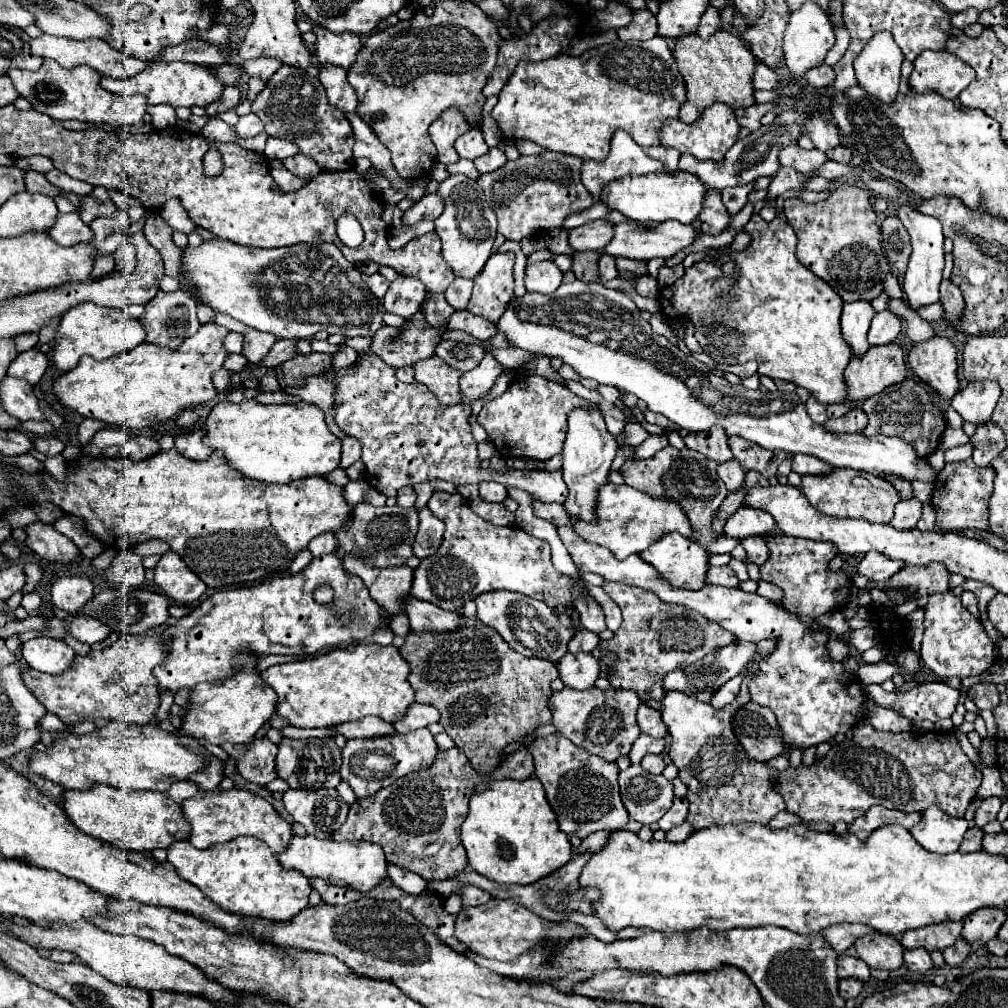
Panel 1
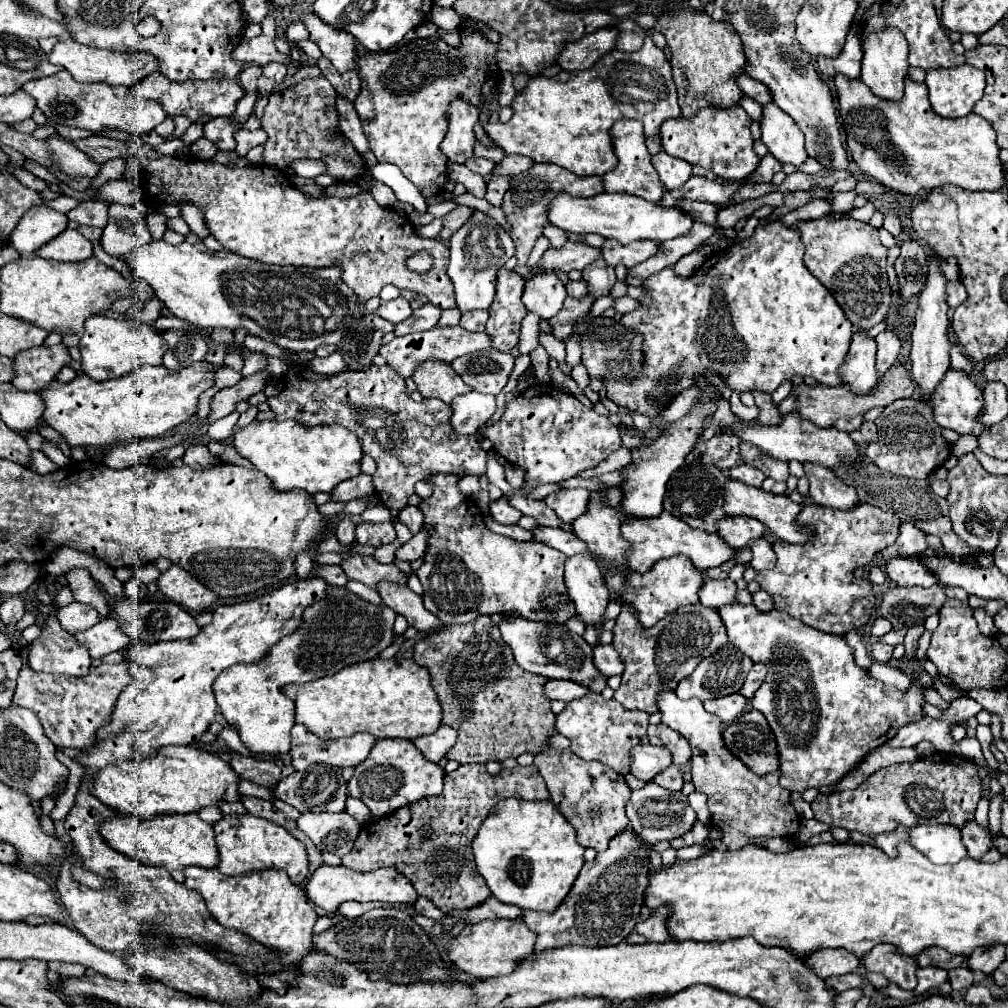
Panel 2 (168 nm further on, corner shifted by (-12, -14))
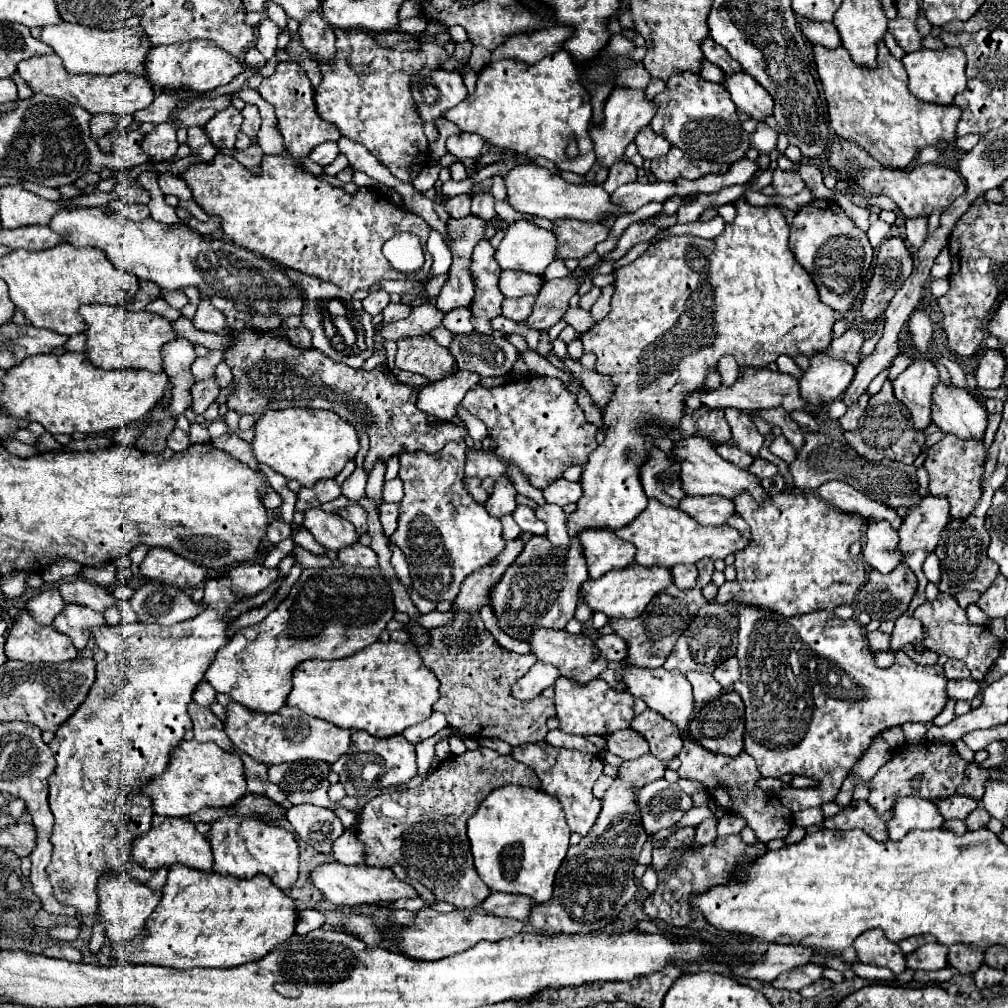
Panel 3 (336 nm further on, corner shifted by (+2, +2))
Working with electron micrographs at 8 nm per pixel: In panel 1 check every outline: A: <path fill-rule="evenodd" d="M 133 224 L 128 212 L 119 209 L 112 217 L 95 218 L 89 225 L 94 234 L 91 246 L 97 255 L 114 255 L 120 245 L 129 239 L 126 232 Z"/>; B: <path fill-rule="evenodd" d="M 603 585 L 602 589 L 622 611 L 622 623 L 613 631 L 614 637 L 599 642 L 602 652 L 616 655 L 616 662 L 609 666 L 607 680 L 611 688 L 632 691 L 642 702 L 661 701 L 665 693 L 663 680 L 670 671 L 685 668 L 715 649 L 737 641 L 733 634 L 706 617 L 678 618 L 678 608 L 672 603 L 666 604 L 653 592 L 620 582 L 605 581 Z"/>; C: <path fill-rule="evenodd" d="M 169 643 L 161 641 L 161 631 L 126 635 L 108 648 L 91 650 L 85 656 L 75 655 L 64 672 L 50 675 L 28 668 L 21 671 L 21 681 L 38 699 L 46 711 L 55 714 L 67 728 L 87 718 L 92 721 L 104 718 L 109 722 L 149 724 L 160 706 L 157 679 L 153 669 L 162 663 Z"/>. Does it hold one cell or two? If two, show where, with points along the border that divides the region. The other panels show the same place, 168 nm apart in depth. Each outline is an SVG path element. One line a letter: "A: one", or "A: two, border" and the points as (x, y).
A: one
B: one
C: one

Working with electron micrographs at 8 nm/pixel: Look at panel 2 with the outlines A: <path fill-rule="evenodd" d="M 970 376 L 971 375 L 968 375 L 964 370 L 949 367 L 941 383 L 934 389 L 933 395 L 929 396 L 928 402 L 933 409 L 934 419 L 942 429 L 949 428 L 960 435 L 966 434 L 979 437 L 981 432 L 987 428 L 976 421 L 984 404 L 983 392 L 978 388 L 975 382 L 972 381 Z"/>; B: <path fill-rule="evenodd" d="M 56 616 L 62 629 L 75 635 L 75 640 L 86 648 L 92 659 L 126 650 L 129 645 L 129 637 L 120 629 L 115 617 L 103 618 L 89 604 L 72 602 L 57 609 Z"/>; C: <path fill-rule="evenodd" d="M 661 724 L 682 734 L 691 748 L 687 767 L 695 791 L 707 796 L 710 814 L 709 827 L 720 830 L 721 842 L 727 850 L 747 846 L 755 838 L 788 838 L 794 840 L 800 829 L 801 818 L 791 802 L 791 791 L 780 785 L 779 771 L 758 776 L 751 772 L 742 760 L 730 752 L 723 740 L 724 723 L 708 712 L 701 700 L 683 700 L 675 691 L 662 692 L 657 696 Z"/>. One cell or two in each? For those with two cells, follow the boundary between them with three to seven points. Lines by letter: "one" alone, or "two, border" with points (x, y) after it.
A: one
B: two, border (103, 618), (89, 627), (75, 635)
C: one

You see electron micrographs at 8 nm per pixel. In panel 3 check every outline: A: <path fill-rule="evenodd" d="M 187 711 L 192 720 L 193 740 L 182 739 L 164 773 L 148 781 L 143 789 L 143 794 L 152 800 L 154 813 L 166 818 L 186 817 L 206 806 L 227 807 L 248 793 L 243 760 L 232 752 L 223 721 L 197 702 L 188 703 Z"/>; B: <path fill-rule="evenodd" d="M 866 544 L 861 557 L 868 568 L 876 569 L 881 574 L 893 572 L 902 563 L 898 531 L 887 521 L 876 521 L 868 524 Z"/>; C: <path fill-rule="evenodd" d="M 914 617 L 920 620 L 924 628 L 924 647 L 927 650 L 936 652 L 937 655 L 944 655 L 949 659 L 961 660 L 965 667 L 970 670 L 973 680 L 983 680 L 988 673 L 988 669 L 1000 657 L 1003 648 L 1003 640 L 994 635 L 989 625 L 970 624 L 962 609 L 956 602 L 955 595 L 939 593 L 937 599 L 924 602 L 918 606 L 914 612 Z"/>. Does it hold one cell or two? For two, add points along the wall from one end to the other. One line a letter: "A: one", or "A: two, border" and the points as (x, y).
A: two, border (193, 739), (200, 742), (213, 741), (220, 748), (231, 752)
B: one
C: one

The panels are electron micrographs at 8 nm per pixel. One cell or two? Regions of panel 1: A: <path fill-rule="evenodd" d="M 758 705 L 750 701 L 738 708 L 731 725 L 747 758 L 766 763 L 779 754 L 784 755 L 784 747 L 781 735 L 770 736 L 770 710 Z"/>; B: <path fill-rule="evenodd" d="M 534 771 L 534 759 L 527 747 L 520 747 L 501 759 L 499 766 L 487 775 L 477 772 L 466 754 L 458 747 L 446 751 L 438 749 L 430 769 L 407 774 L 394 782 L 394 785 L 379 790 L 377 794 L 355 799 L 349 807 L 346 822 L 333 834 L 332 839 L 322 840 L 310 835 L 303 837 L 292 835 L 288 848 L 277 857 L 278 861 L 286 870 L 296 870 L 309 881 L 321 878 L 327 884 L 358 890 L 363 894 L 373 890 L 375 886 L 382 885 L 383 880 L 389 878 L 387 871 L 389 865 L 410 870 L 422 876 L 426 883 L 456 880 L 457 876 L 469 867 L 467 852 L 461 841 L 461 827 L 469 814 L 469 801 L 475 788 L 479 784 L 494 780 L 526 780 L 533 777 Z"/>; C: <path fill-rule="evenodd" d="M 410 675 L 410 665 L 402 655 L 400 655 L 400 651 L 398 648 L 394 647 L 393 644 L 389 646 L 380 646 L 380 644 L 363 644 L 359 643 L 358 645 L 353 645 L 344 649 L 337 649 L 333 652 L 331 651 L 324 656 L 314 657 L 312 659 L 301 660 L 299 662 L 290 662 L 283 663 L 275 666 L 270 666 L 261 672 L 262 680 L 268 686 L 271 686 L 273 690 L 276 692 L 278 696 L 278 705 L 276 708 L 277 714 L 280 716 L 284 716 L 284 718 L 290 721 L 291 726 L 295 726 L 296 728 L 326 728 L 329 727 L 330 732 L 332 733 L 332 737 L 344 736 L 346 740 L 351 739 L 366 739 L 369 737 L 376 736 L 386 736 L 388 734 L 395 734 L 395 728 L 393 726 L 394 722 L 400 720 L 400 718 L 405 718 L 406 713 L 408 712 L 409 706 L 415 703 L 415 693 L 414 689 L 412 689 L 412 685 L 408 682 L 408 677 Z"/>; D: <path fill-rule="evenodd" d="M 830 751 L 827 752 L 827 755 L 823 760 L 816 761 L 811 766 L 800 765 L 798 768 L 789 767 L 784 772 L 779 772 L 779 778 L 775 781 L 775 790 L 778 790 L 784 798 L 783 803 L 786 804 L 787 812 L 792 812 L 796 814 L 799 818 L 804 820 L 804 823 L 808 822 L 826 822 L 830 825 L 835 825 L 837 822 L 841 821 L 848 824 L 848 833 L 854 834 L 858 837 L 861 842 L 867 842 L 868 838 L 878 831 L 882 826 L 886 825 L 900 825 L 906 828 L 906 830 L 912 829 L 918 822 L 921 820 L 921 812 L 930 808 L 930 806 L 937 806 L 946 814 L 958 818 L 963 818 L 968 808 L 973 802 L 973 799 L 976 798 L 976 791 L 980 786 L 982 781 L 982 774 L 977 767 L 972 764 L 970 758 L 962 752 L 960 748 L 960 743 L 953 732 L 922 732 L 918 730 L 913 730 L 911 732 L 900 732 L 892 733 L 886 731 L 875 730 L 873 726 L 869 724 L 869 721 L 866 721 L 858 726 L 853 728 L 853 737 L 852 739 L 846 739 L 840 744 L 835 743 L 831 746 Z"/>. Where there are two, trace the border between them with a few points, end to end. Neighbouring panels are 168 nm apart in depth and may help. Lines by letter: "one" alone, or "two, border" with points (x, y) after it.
A: one
B: two, border (332, 839), (345, 842), (360, 840), (372, 842), (381, 848), (388, 865)
C: two, border (392, 724), (377, 716), (364, 716), (359, 719), (342, 721), (328, 726)
D: two, border (920, 813), (918, 811), (888, 808), (877, 804), (856, 817), (848, 825)

